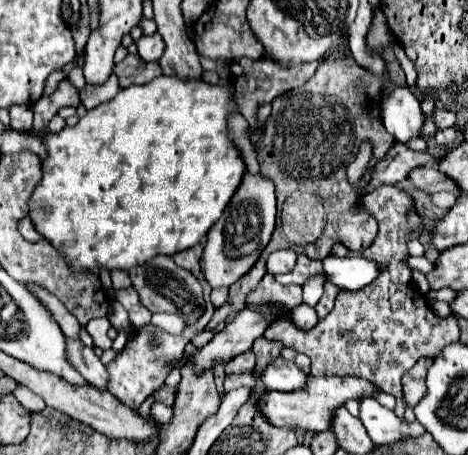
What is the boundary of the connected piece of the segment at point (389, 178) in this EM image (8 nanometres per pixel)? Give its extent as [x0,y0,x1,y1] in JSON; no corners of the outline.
[359,143,439,195]

